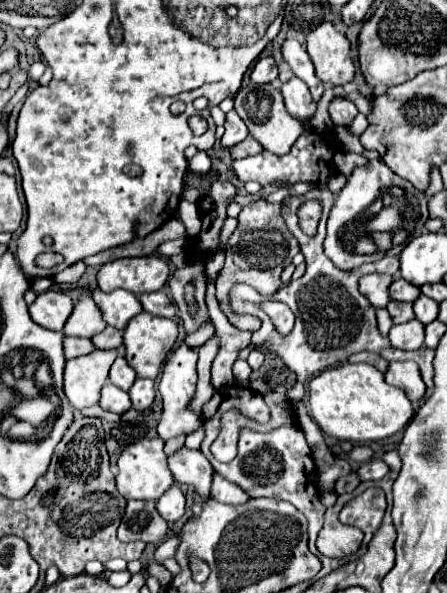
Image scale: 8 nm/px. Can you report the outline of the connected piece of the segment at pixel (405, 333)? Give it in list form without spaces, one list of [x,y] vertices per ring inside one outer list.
[[[411,320],[405,324],[397,324],[389,330],[389,340],[395,348],[403,350],[419,350],[423,346],[425,326],[419,320]]]

